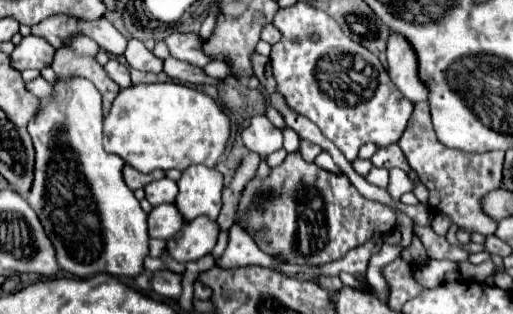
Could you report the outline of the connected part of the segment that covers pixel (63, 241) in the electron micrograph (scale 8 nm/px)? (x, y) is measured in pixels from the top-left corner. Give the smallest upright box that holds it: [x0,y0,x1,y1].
[28,78,148,278]

